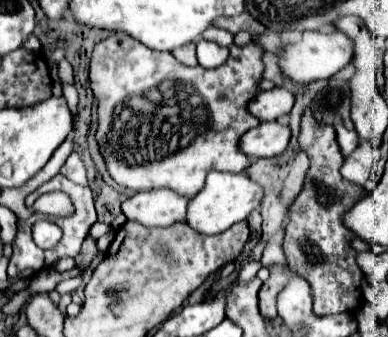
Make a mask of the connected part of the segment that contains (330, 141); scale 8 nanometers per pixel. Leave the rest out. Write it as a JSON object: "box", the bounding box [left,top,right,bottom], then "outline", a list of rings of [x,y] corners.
{"box":[282,115,366,315],"outline":[[[304,115],[298,143],[310,159],[310,169],[306,171],[300,195],[290,205],[290,221],[282,249],[292,271],[310,283],[316,315],[354,311],[358,309],[358,291],[364,289],[366,279],[354,261],[356,251],[350,247],[354,233],[342,225],[340,217],[366,195],[366,189],[342,179],[340,167],[344,157],[336,143],[334,127],[320,125],[310,115]]]}

